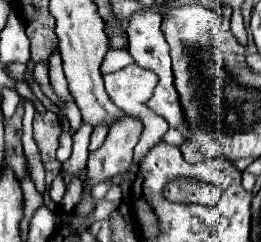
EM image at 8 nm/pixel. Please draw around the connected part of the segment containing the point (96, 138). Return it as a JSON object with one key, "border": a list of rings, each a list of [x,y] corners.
{"border":[[[106,125],[97,126],[91,134],[91,144],[89,144],[89,150],[93,152],[95,148],[101,148],[101,144],[105,142],[105,136],[107,136],[108,127]]]}

